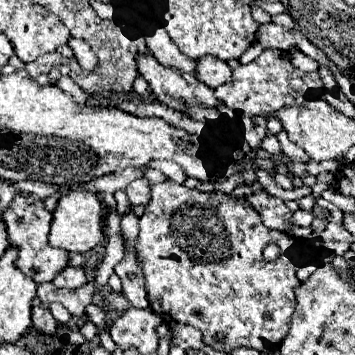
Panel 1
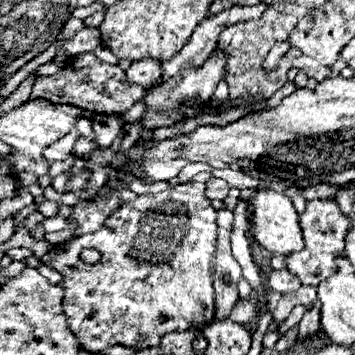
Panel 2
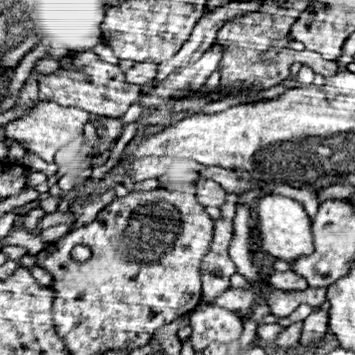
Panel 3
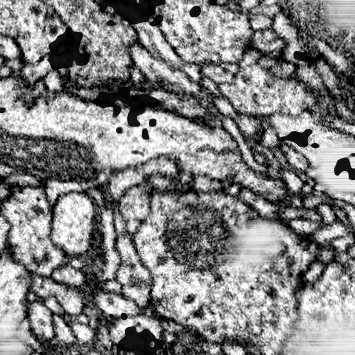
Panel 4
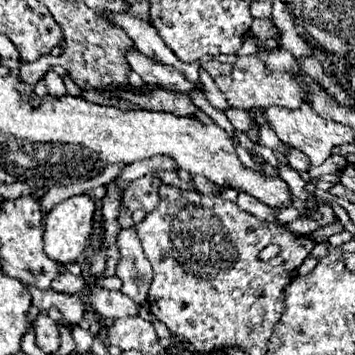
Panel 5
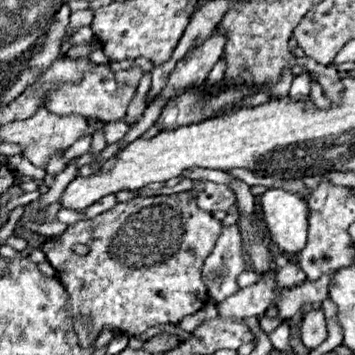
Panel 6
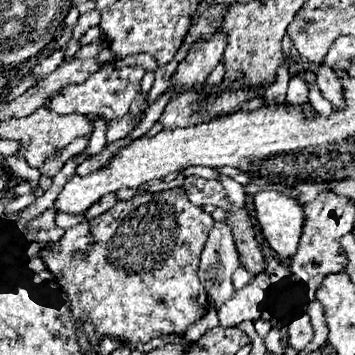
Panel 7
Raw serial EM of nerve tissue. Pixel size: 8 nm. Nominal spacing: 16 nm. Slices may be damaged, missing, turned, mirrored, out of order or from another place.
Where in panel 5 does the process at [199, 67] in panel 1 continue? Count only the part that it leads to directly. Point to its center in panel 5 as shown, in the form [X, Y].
[216, 69]

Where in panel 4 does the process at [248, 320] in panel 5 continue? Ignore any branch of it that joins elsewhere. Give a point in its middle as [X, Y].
[205, 273]

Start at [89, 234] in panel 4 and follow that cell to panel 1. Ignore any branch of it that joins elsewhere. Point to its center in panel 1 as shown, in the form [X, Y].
[78, 223]

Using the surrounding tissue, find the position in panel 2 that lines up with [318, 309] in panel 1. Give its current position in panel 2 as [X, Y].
[37, 310]

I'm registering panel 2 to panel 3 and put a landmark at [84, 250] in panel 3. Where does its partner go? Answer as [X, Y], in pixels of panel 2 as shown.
[93, 253]

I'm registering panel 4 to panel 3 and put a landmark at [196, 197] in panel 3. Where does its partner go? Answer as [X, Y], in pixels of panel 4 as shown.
[147, 208]

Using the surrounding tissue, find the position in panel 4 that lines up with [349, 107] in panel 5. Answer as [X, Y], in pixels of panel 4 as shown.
[348, 116]

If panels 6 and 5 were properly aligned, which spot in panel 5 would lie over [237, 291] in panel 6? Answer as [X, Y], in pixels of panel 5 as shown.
[122, 293]

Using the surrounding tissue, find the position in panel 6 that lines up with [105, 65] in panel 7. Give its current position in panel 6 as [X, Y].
[99, 67]

